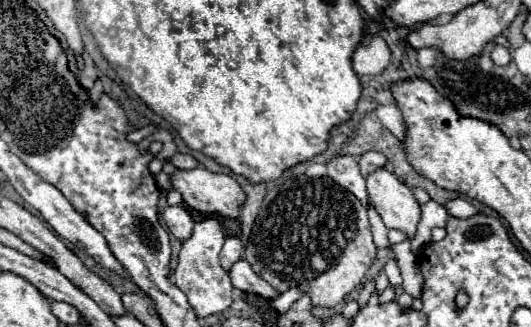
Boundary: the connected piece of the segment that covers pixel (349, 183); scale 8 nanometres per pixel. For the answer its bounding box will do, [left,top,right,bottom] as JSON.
[328,155,370,207]

